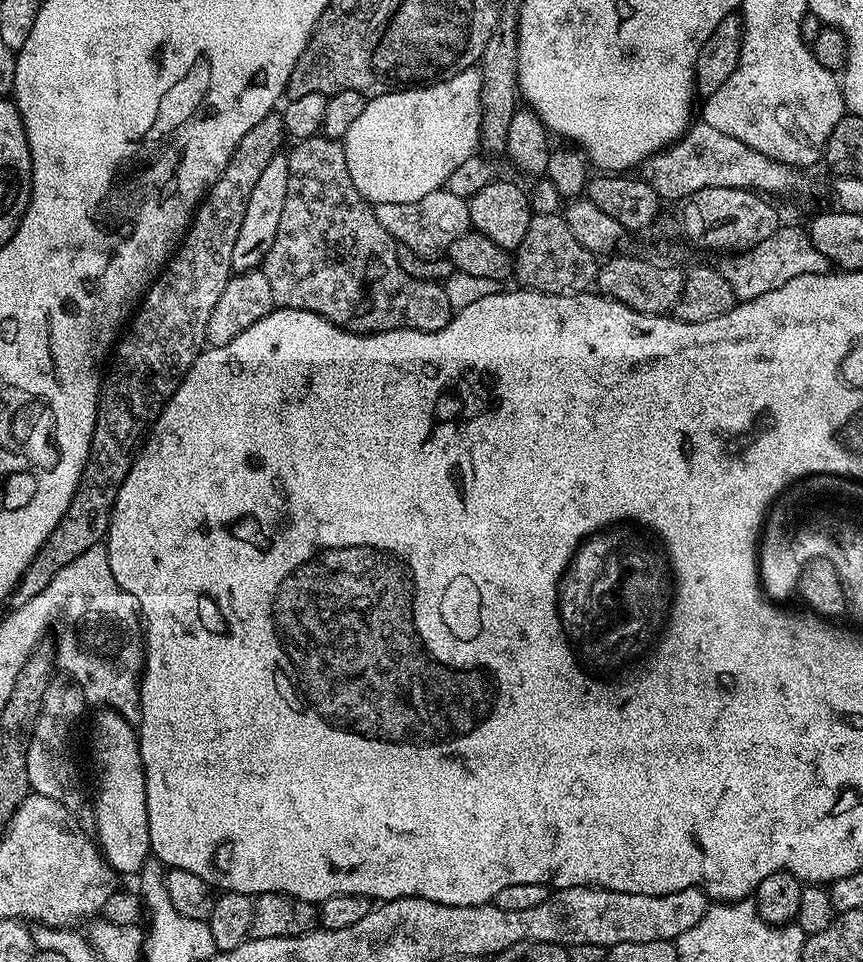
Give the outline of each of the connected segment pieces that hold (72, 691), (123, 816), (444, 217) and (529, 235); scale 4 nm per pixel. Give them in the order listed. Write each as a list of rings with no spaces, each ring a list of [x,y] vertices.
[[[53,677],[43,695],[42,708],[32,727],[31,741],[28,743],[26,774],[32,792],[52,798],[64,805],[69,812],[75,812],[82,804],[82,794],[76,764],[72,758],[70,738],[76,722],[87,710],[88,703],[80,687],[65,677],[62,678]]]
[[[100,710],[92,724],[92,756],[96,759],[96,832],[98,847],[113,873],[136,874],[151,853],[150,830],[146,814],[146,782],[140,753],[140,741],[133,721],[111,710]]]
[[[446,190],[426,194],[426,198],[418,198],[418,202],[378,204],[375,210],[378,222],[382,222],[382,230],[389,232],[397,244],[410,246],[414,254],[422,254],[426,258],[445,255],[450,246],[462,238],[462,234],[470,231],[468,201]]]
[[[533,215],[526,229],[526,238],[514,249],[514,280],[519,287],[533,292],[545,292],[555,296],[574,296],[589,291],[596,283],[597,253],[586,250],[578,238],[574,238],[563,215]]]

